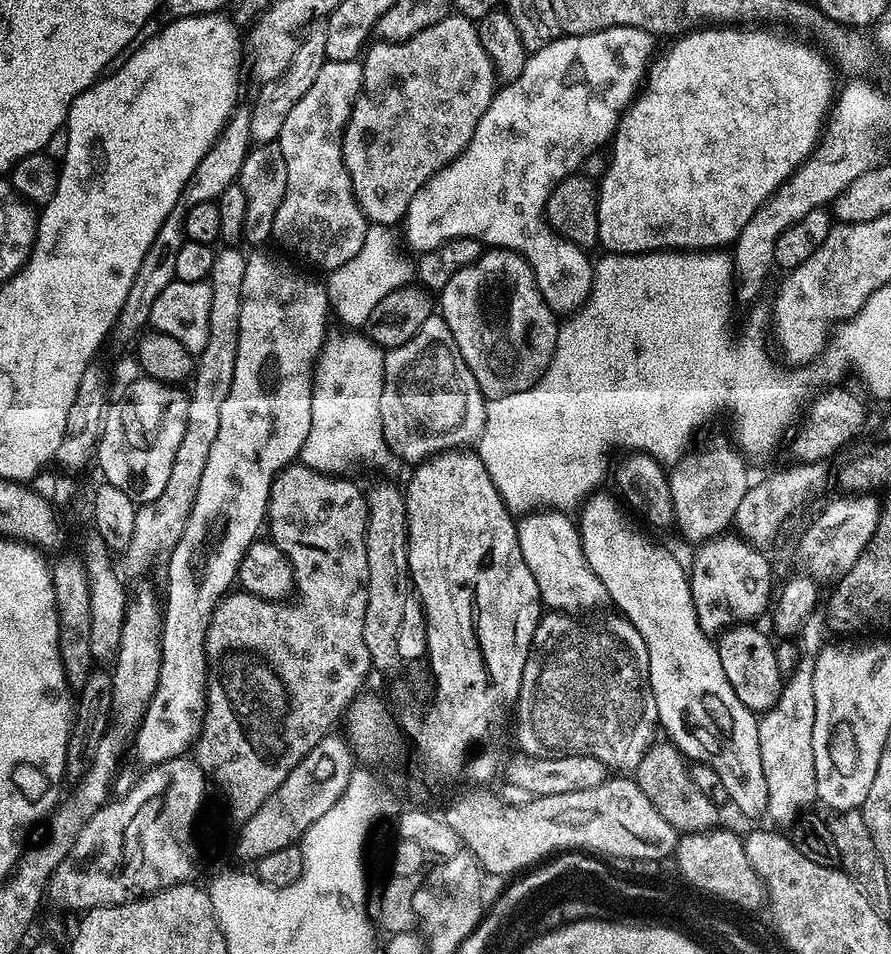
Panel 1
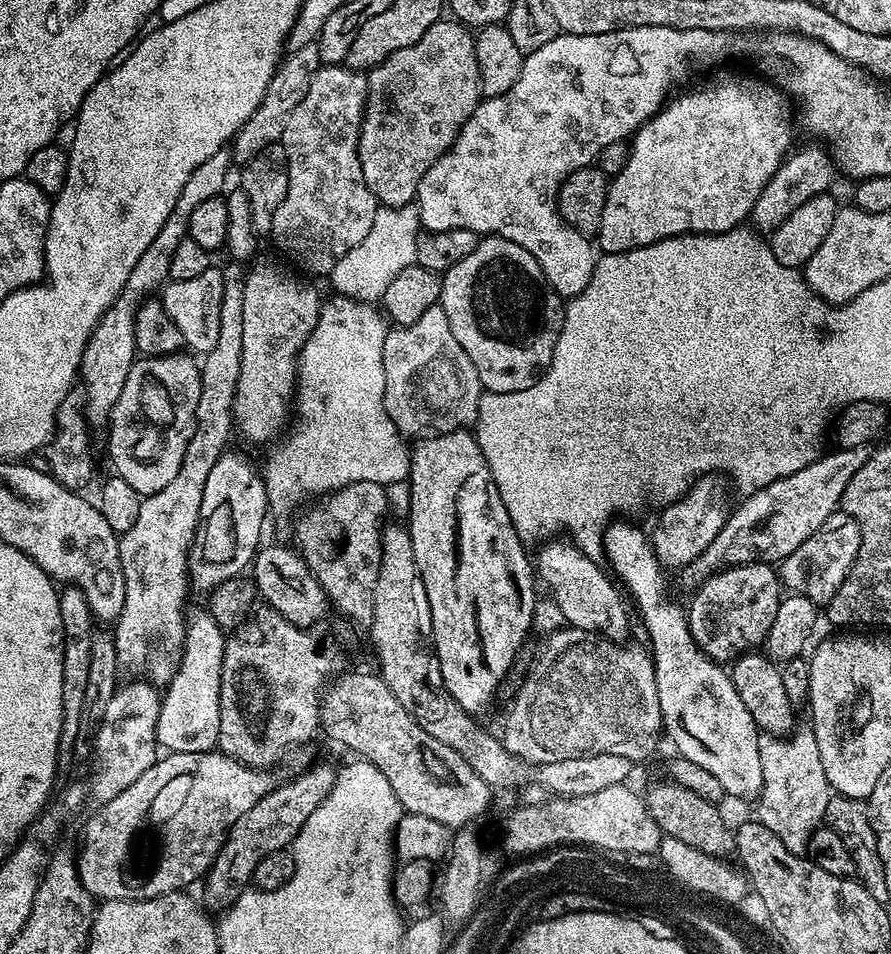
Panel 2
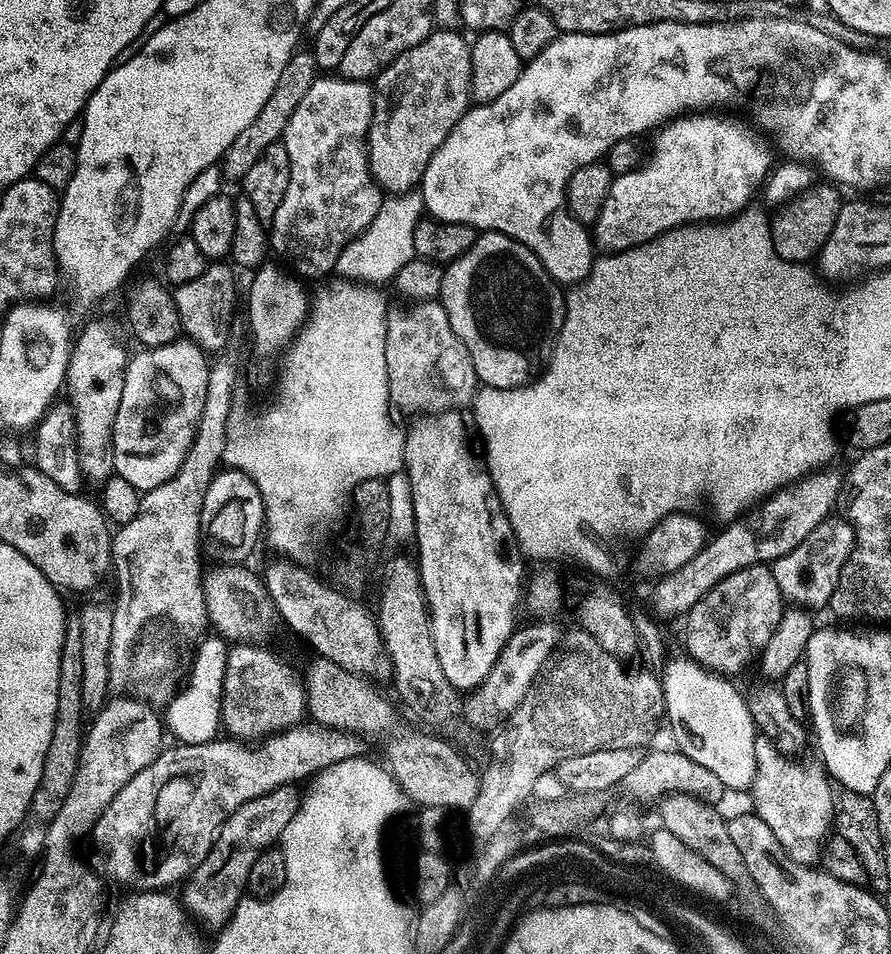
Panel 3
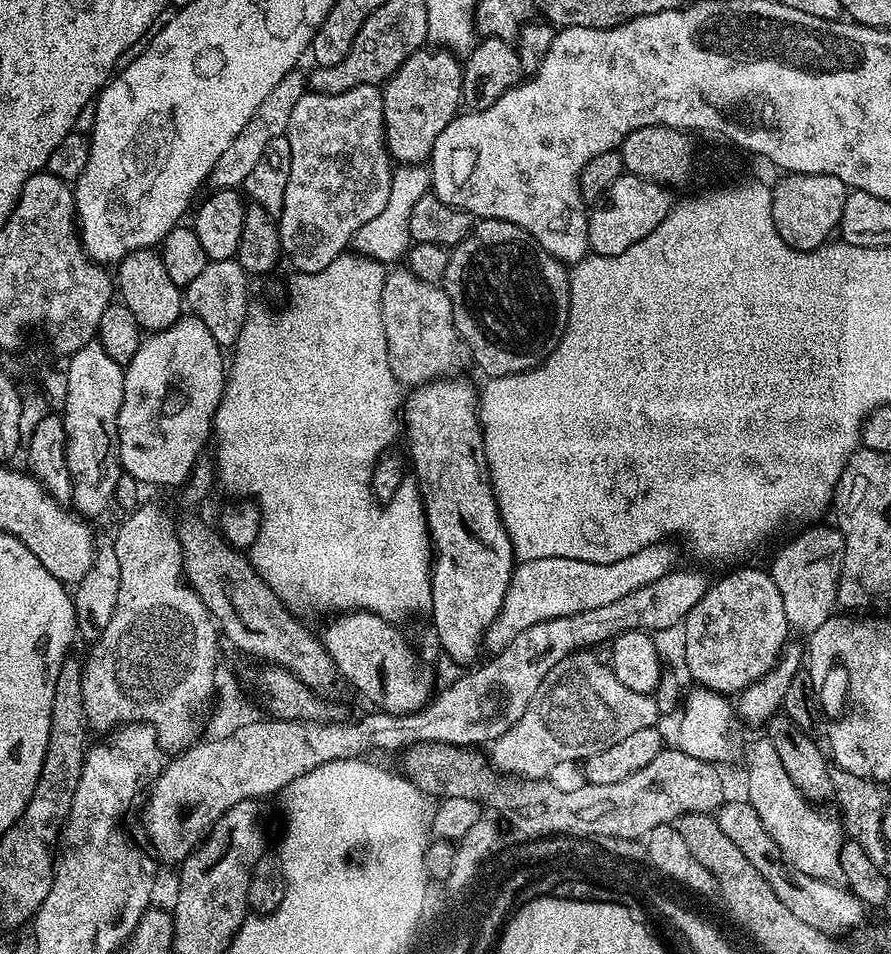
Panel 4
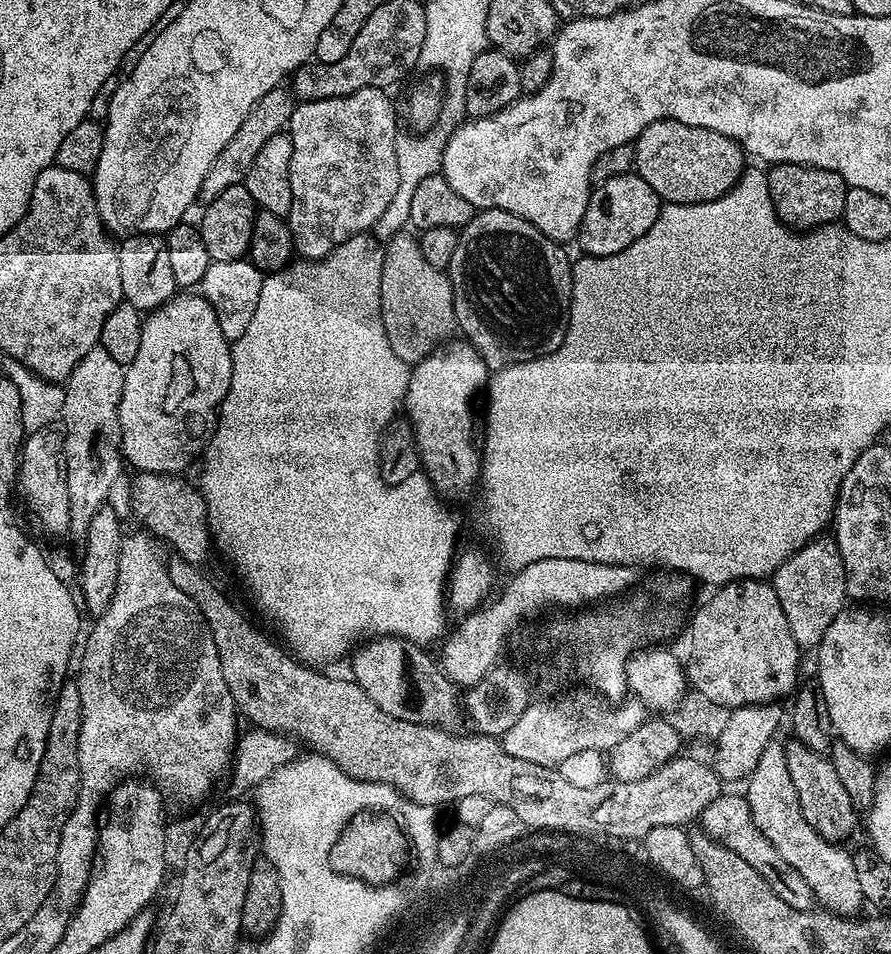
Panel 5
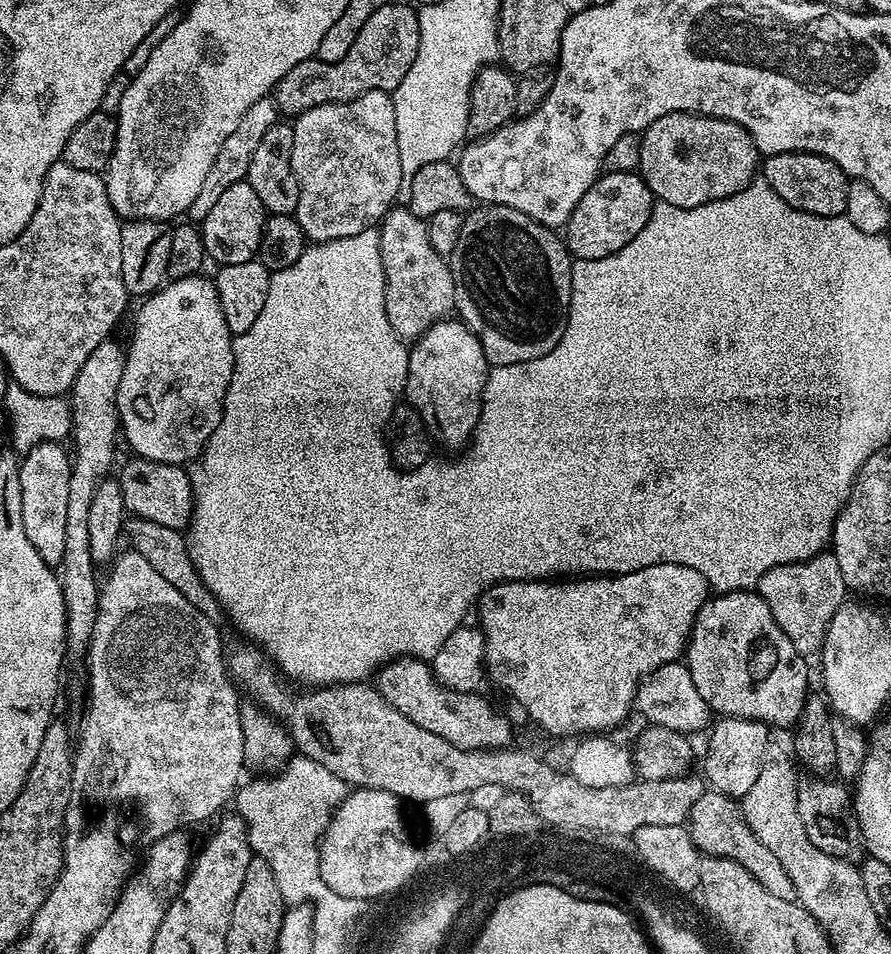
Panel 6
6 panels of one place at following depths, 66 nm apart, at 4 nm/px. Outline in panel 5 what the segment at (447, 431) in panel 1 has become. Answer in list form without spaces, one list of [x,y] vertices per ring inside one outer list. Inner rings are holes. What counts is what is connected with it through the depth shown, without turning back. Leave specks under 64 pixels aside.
[[[408,235],[393,236],[387,241],[380,283],[380,313],[386,338],[390,338],[390,350],[398,354],[403,364],[415,366],[453,335],[456,315],[447,271],[430,266],[422,258],[419,239]]]

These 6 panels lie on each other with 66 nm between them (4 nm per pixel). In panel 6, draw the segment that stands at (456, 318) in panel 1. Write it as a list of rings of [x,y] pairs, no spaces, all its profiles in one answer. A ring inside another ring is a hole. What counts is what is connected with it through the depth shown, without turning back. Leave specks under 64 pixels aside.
[[[480,204],[473,207],[464,216],[464,225],[462,226],[462,234],[458,238],[458,246],[454,246],[450,257],[450,267],[454,278],[454,294],[456,295],[454,312],[458,319],[476,335],[478,342],[482,342],[482,350],[486,354],[489,365],[510,366],[514,362],[530,362],[530,358],[542,358],[542,354],[550,354],[550,350],[554,350],[554,346],[558,346],[558,342],[566,330],[568,311],[570,310],[572,261],[574,257],[568,251],[567,243],[561,237],[559,240],[556,236],[559,235],[553,229],[534,222],[534,218],[526,218],[526,214],[522,214],[522,210],[514,210],[511,206]]]

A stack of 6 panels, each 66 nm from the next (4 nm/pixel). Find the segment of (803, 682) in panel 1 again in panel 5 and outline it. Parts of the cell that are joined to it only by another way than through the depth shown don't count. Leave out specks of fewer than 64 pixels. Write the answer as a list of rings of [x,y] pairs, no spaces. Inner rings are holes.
[[[773,742],[766,746],[766,750],[762,750],[762,756],[758,758],[758,766],[754,766],[752,775],[747,777],[747,784],[746,799],[750,806],[750,814],[754,814],[754,826],[758,826],[758,830],[762,830],[766,838],[770,838],[774,850],[778,850],[778,854],[782,854],[782,858],[786,858],[786,862],[790,862],[790,866],[794,866],[794,870],[798,870],[798,874],[806,878],[806,886],[810,886],[813,901],[834,916],[855,917],[859,913],[856,911],[862,906],[865,907],[866,901],[862,894],[862,886],[858,883],[858,874],[854,871],[853,853],[847,851],[847,847],[823,840],[810,826],[810,822],[802,818],[802,810],[798,806],[798,794],[794,794],[794,782],[790,782],[790,770],[786,770],[783,743]]]

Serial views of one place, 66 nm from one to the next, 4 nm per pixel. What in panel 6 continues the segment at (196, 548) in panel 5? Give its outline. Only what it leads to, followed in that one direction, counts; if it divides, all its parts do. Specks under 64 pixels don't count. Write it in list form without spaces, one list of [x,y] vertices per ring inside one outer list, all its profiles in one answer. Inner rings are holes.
[[[137,455],[131,459],[129,464],[121,466],[118,473],[125,509],[133,517],[158,522],[158,526],[187,529],[192,518],[192,478],[189,469],[179,464],[143,460]]]

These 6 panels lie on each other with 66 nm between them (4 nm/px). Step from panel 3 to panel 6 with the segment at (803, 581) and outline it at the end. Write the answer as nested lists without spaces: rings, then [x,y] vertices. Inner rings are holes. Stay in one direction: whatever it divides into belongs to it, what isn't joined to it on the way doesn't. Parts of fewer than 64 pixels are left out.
[[[830,550],[820,552],[809,560],[779,564],[774,566],[774,570],[766,570],[758,591],[766,606],[770,606],[774,622],[782,626],[782,634],[786,634],[786,638],[794,642],[794,650],[802,654],[819,653],[834,614],[846,602],[842,570],[838,566],[838,558]]]

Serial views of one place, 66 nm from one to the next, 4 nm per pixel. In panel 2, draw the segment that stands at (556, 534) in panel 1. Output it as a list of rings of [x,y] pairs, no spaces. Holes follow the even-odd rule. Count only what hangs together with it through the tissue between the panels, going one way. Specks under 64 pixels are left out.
[[[564,538],[549,539],[543,545],[545,548],[534,556],[535,571],[542,584],[544,579],[545,586],[552,591],[552,600],[556,603],[557,610],[568,619],[565,621],[571,627],[597,633],[605,640],[627,641],[628,608],[624,605],[625,597],[621,589],[608,581],[609,573],[597,561],[582,554],[580,549],[567,539],[564,539],[565,541],[560,539]]]

